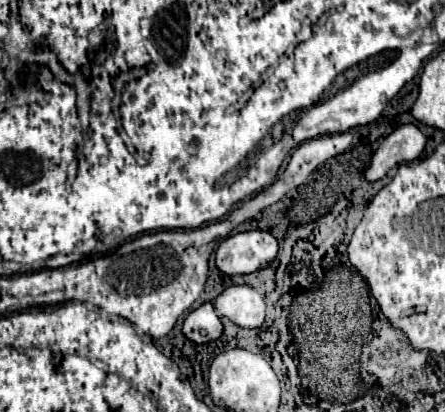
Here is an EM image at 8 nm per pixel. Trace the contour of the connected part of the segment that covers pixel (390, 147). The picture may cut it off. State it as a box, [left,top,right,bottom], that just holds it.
[365,123,427,181]

